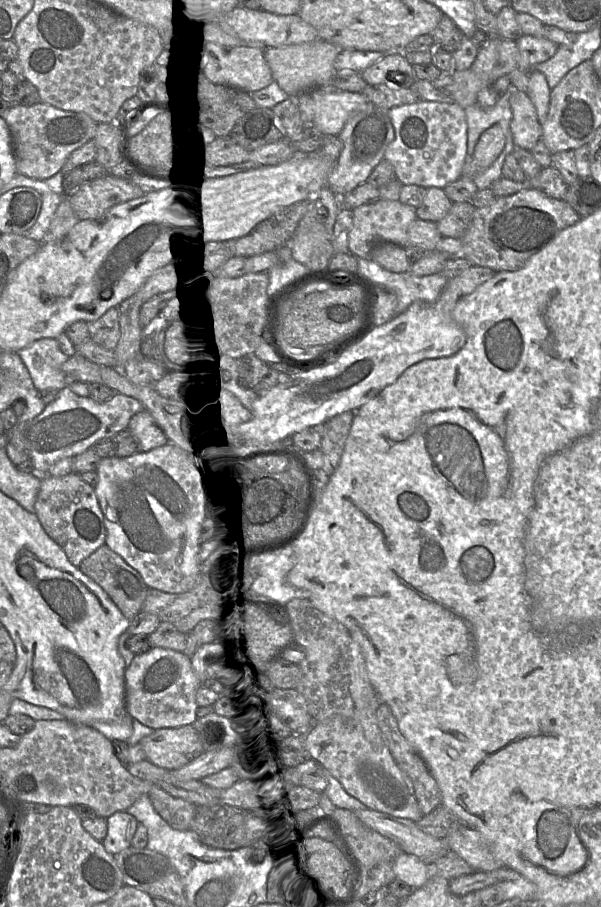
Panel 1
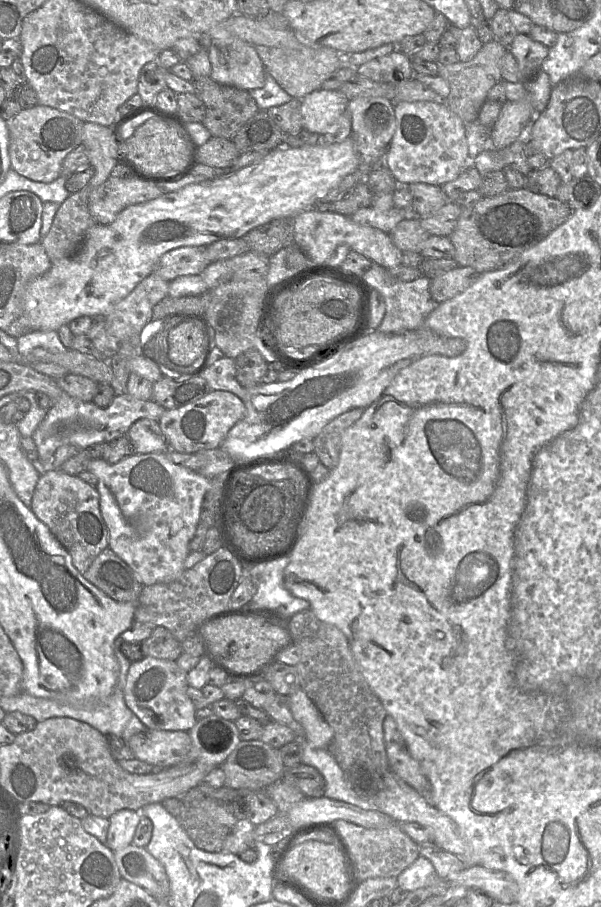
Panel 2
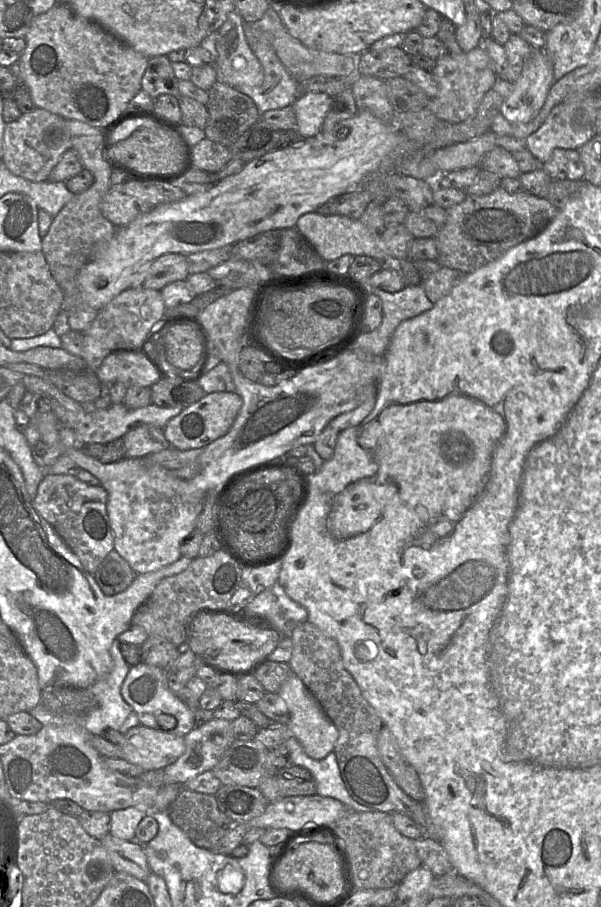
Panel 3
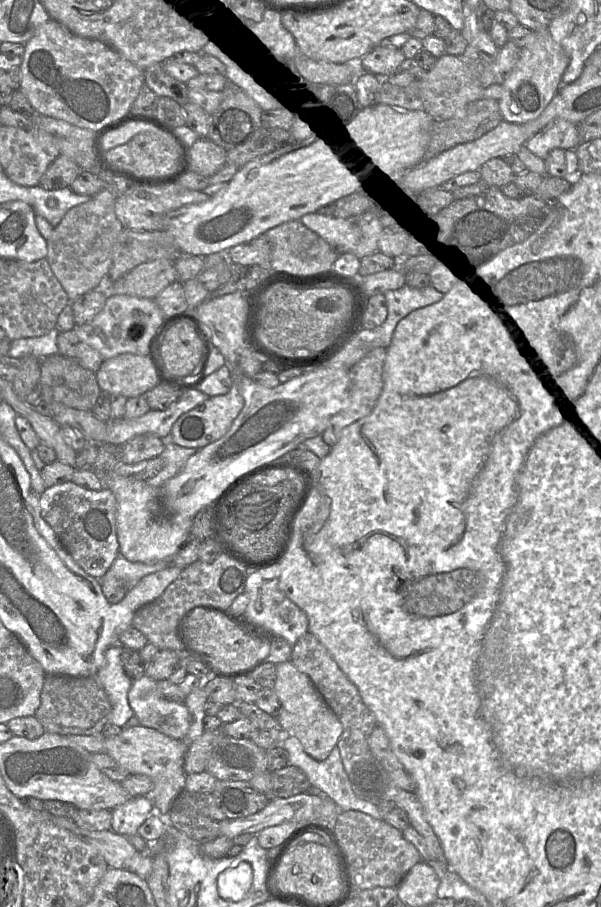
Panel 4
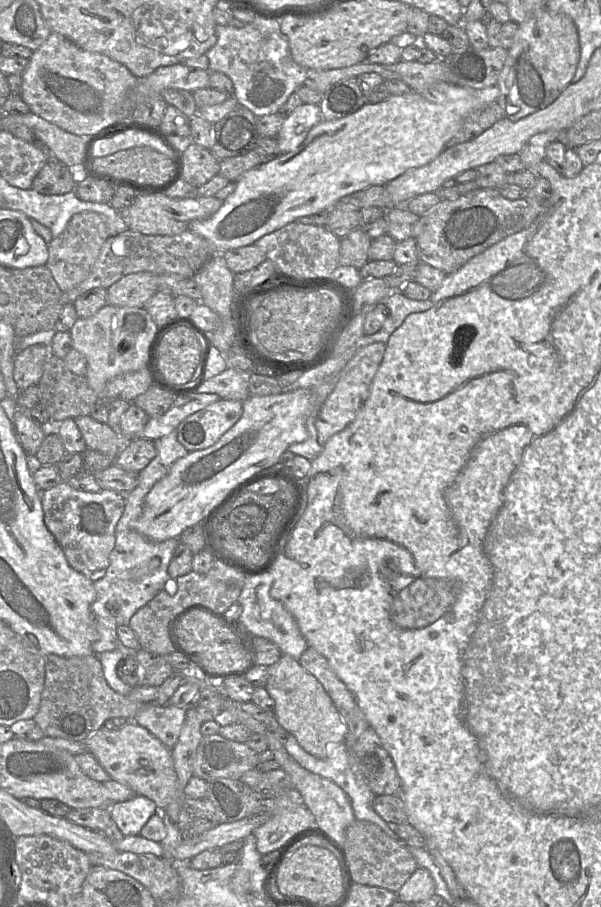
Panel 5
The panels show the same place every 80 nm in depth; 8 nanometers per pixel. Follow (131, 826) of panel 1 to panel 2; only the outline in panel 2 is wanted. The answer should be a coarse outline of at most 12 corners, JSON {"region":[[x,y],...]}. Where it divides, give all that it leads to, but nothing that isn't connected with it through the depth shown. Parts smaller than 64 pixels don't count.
{"region":[[122,809],[109,817],[105,844],[112,851],[132,844],[142,818]]}

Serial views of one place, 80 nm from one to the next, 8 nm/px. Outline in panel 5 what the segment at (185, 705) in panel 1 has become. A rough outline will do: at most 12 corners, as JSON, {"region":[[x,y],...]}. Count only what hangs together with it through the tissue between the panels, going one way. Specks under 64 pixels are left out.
{"region":[[147,705],[133,720],[172,750],[184,708]]}

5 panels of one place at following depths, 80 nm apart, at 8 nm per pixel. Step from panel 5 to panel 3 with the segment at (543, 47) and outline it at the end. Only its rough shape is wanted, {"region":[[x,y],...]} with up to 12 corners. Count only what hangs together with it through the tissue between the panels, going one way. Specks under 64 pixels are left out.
{"region":[[545,49],[525,62],[500,113],[510,123],[538,115],[554,83]]}

